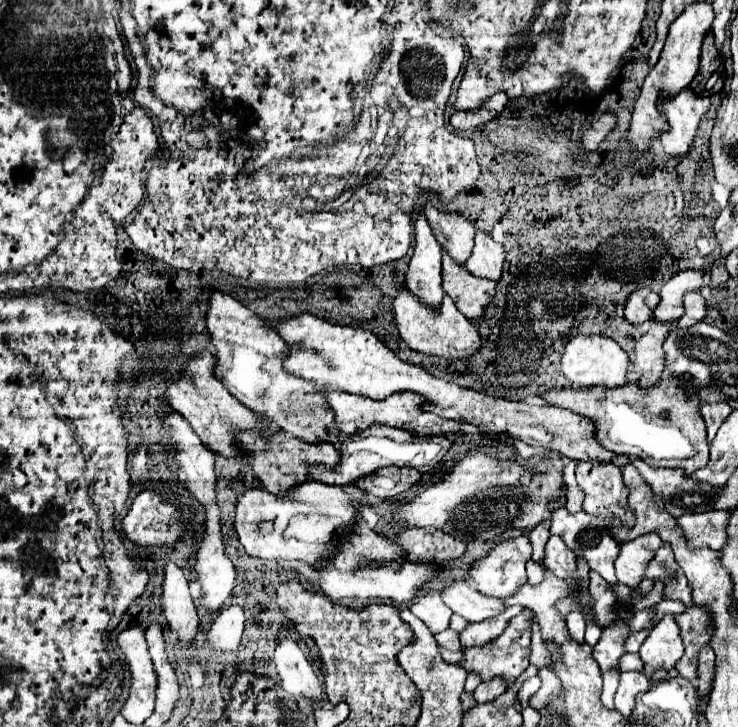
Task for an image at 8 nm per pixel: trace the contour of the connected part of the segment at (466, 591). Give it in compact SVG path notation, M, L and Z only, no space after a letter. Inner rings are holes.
M454 580L442 590L440 596L454 614L460 614L468 622L482 622L504 612L502 600L484 596L482 592L474 590L468 580Z

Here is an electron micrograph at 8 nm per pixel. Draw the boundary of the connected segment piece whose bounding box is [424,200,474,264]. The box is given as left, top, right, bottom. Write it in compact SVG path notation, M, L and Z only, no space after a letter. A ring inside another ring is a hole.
M430 200L424 208L424 214L430 220L430 226L434 228L436 240L442 244L442 248L448 250L458 264L464 264L474 246L472 220L464 218L460 212L438 210Z

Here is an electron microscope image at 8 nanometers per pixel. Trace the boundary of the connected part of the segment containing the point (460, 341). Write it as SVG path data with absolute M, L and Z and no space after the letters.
M400 286L394 296L394 322L402 336L402 340L418 352L426 352L430 356L446 356L446 358L468 358L478 350L480 336L474 328L474 324L458 312L454 300L450 296L444 296L442 304L438 308L422 304L418 296L414 296L406 286Z

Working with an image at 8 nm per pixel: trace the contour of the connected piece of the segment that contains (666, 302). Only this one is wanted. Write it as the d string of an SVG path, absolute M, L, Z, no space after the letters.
M684 270L672 276L660 294L660 304L652 312L652 322L674 322L682 316L682 296L688 290L698 290L704 284L704 272L700 270Z

